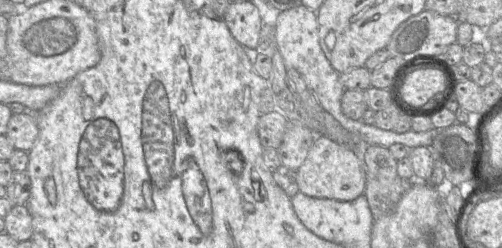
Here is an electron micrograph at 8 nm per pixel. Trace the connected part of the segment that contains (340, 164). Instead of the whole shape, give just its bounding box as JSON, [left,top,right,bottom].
[296,136,366,201]

